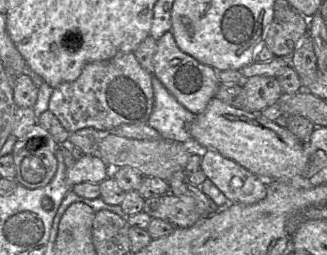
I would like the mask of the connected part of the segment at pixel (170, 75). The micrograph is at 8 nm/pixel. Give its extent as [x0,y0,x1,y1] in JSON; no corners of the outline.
[152,31,220,115]

